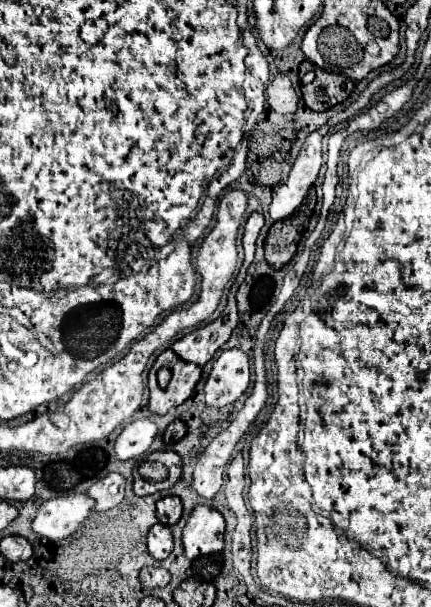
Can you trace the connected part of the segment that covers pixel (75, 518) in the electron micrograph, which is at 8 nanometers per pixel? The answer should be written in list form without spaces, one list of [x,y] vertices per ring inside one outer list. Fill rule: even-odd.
[[[87,494],[51,498],[41,504],[33,520],[33,530],[51,540],[63,540],[71,536],[79,528],[79,524],[89,516],[93,502],[95,500]]]

